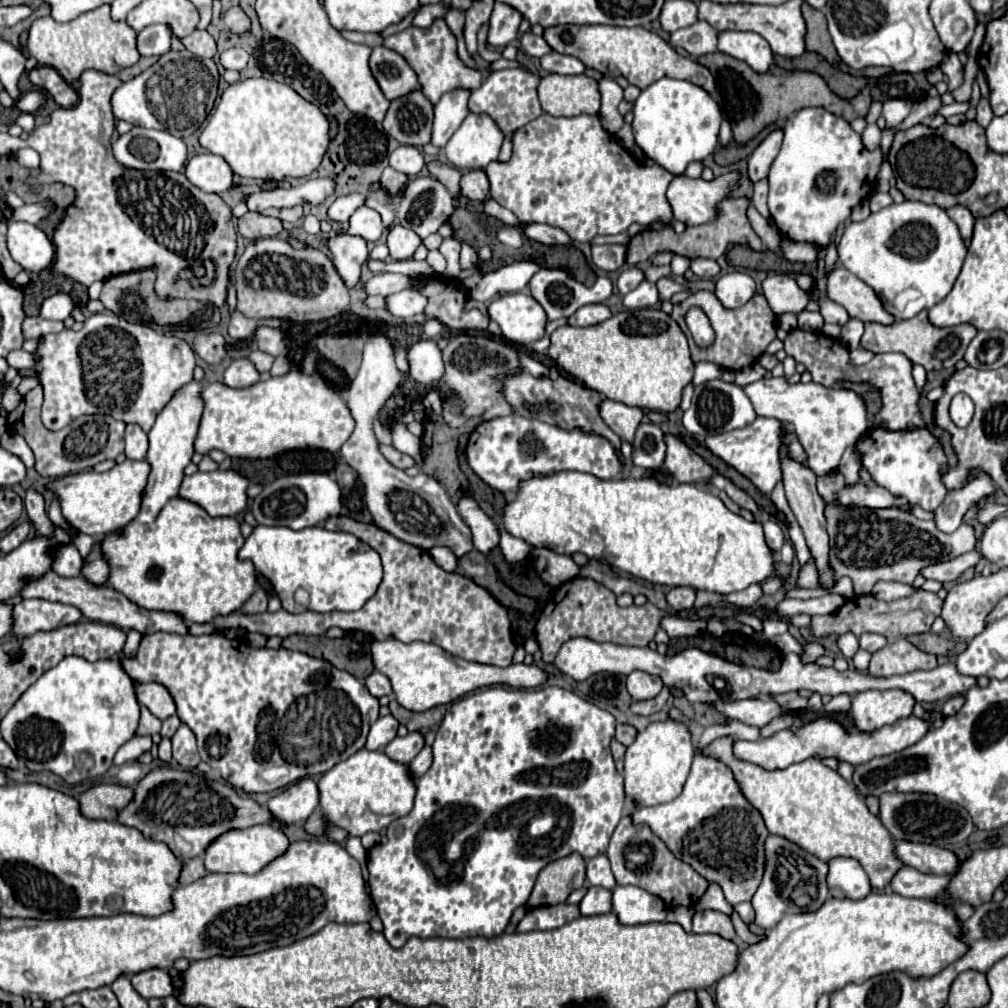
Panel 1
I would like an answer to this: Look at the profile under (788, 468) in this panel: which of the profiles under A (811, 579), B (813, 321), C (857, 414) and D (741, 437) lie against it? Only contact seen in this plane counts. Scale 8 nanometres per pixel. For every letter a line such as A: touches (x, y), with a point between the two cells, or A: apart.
A: touches (817, 570)
B: apart
C: touches (811, 469)
D: touches (780, 468)

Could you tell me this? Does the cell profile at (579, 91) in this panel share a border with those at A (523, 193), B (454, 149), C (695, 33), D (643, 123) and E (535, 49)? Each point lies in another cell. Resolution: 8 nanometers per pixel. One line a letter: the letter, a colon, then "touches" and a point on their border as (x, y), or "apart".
A: touches (569, 116)
B: apart
C: apart
D: apart
E: apart

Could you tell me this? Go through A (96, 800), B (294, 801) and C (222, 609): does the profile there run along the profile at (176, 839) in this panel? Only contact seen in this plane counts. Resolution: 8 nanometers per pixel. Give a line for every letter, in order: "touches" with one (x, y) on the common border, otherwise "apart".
A: touches (126, 804)
B: touches (269, 812)
C: apart

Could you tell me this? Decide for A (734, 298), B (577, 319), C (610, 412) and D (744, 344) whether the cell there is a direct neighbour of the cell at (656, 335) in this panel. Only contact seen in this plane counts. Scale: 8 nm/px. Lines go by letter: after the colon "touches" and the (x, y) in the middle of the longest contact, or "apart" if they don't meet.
A: apart
B: touches (590, 325)
C: touches (622, 402)
D: touches (685, 337)

